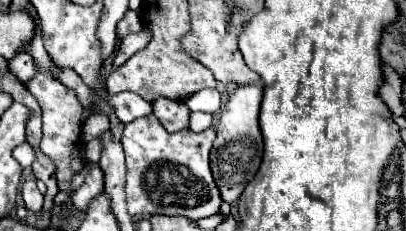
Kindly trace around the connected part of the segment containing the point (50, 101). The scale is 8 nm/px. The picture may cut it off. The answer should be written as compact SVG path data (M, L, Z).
M38 24L38 32L30 44L30 48L24 48L24 52L32 54L32 58L36 60L36 64L40 66L40 72L26 82L26 88L30 90L30 94L38 100L40 108L42 108L42 142L40 142L40 150L50 156L56 164L56 180L58 180L58 188L60 190L70 190L70 182L72 182L72 172L70 172L70 154L74 148L80 148L80 118L82 118L82 104L78 102L74 90L66 88L64 84L60 84L52 72L50 72L50 56L44 50L42 44L42 32L40 32L40 24Z

